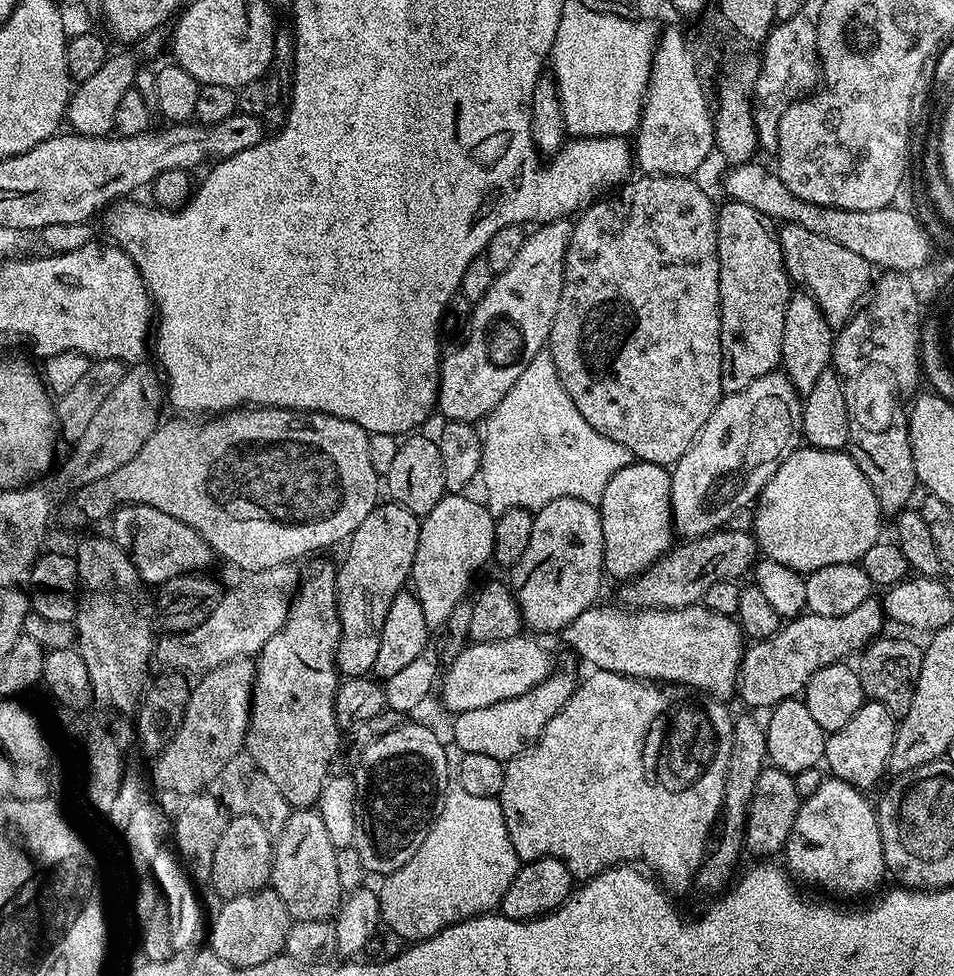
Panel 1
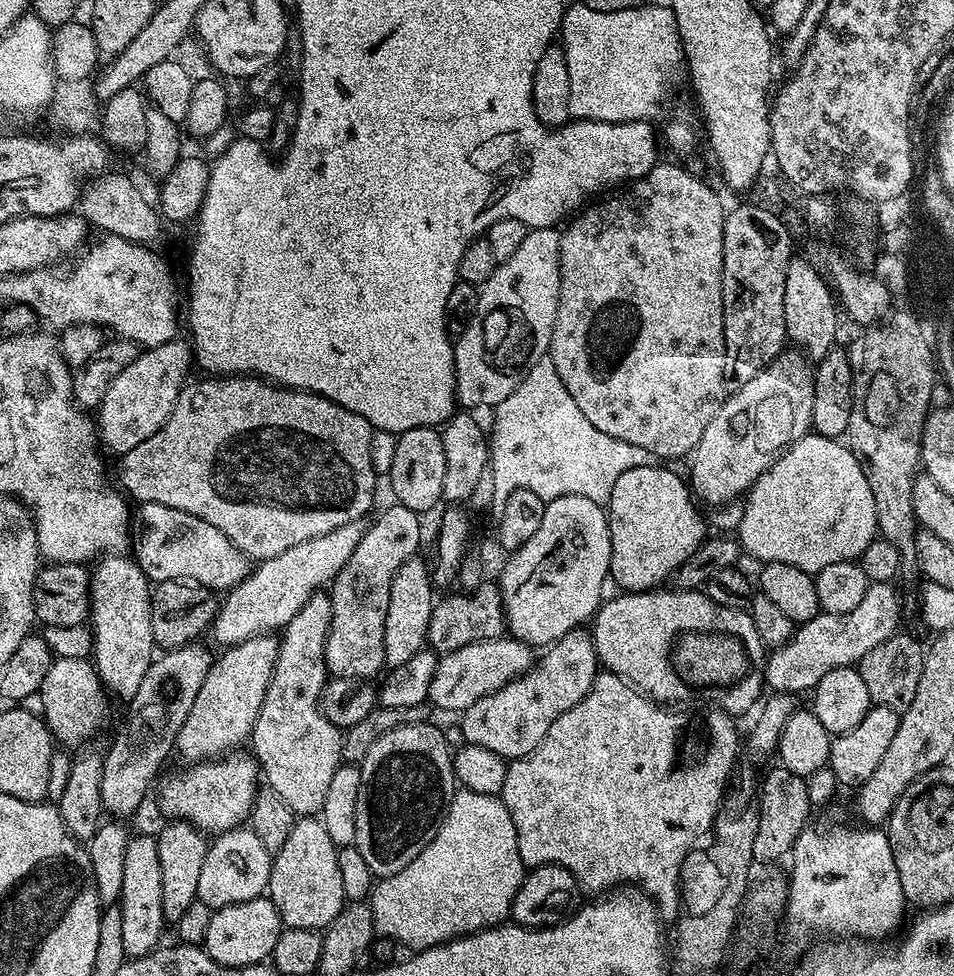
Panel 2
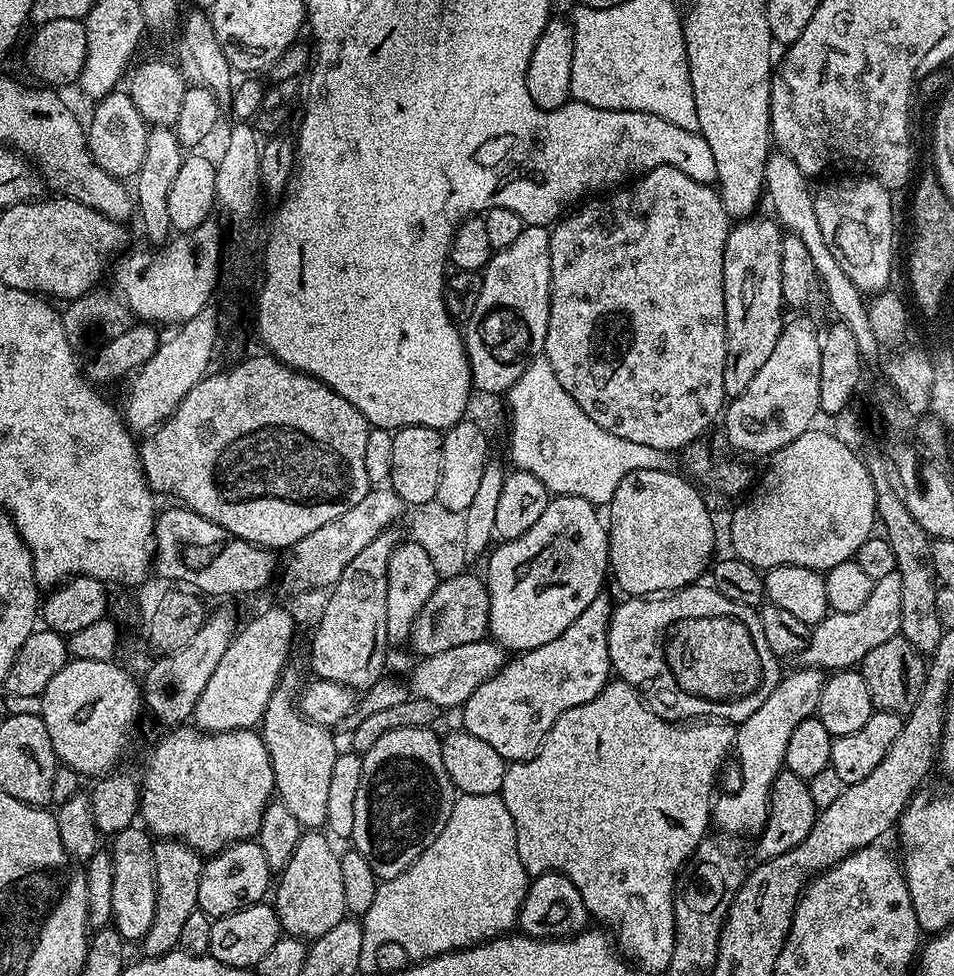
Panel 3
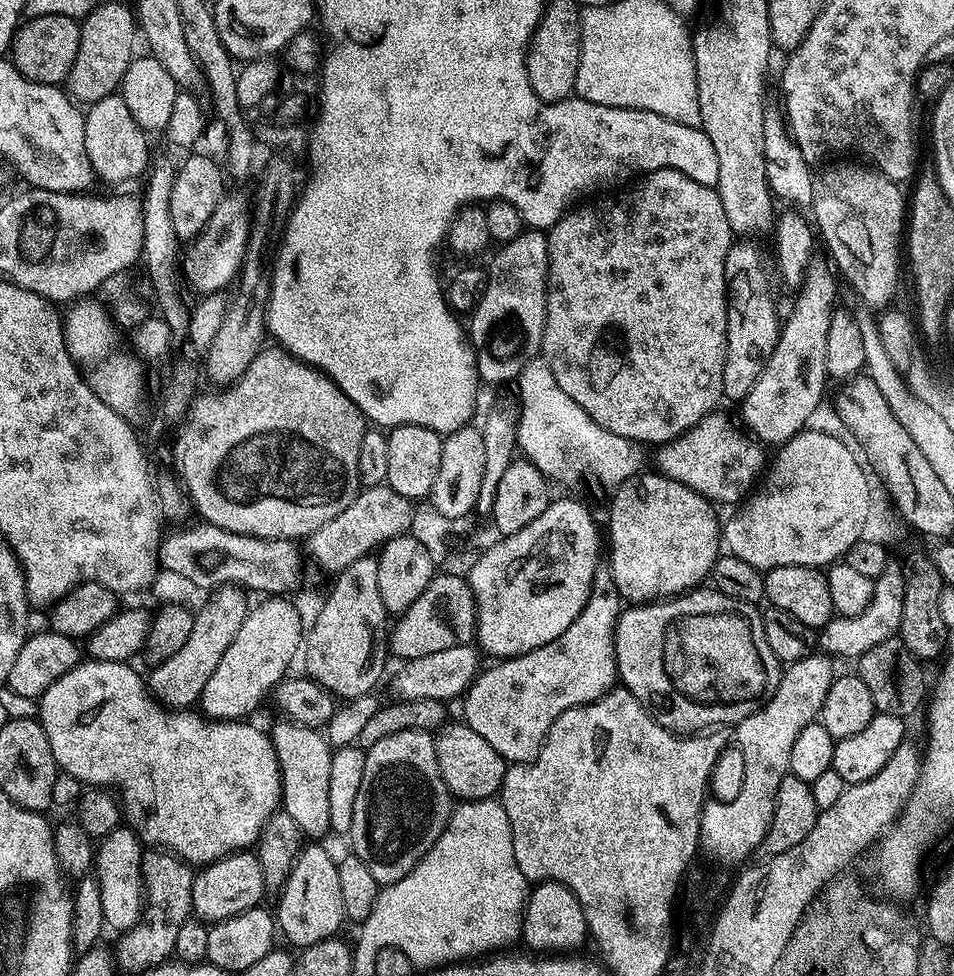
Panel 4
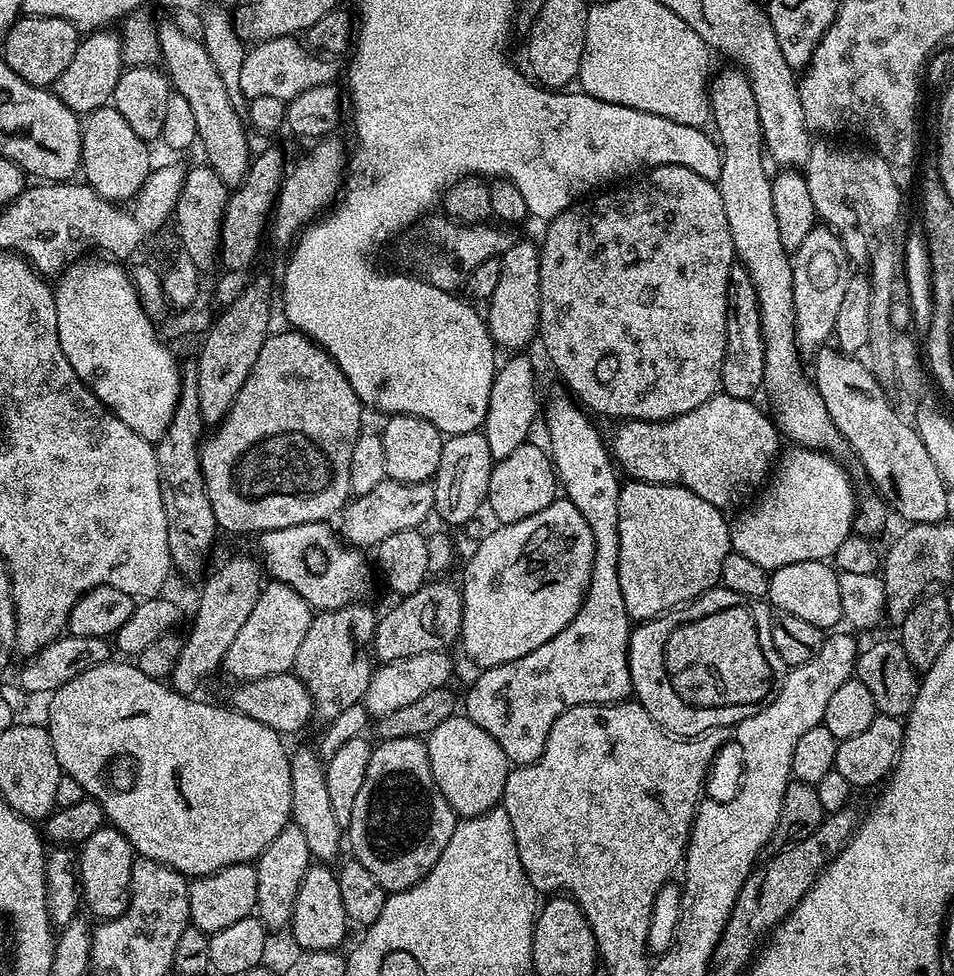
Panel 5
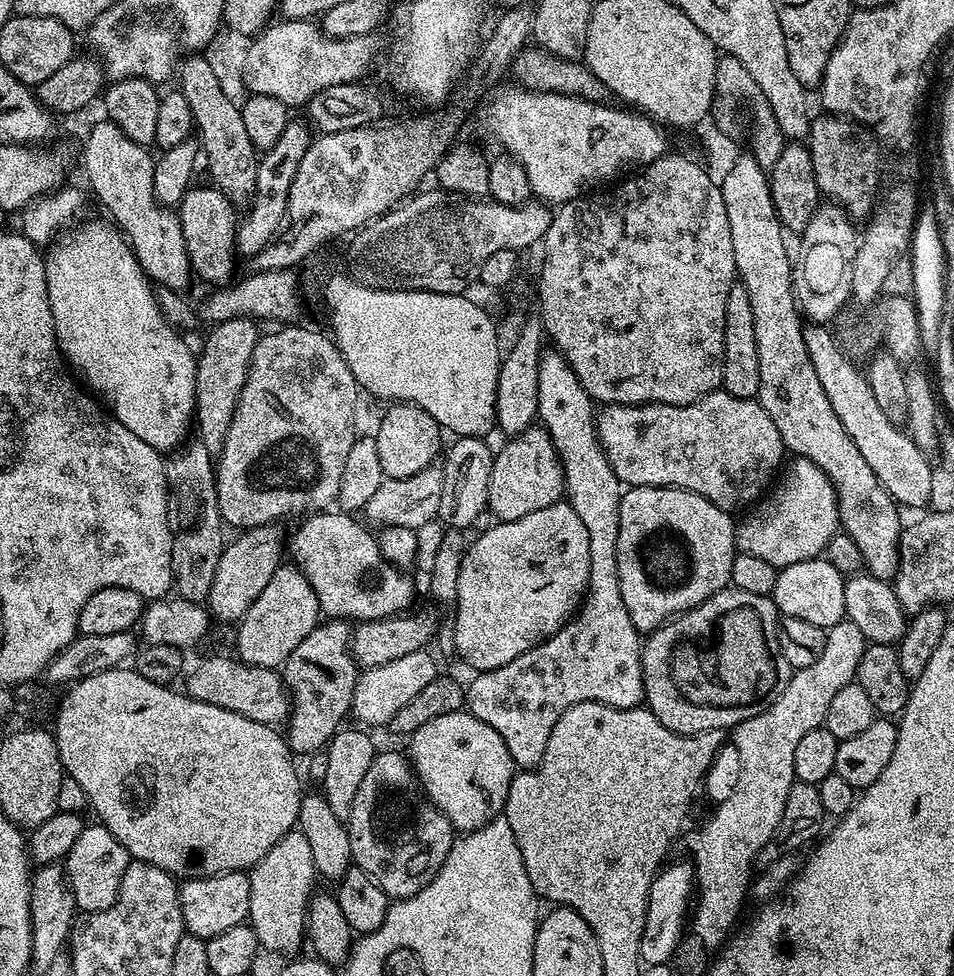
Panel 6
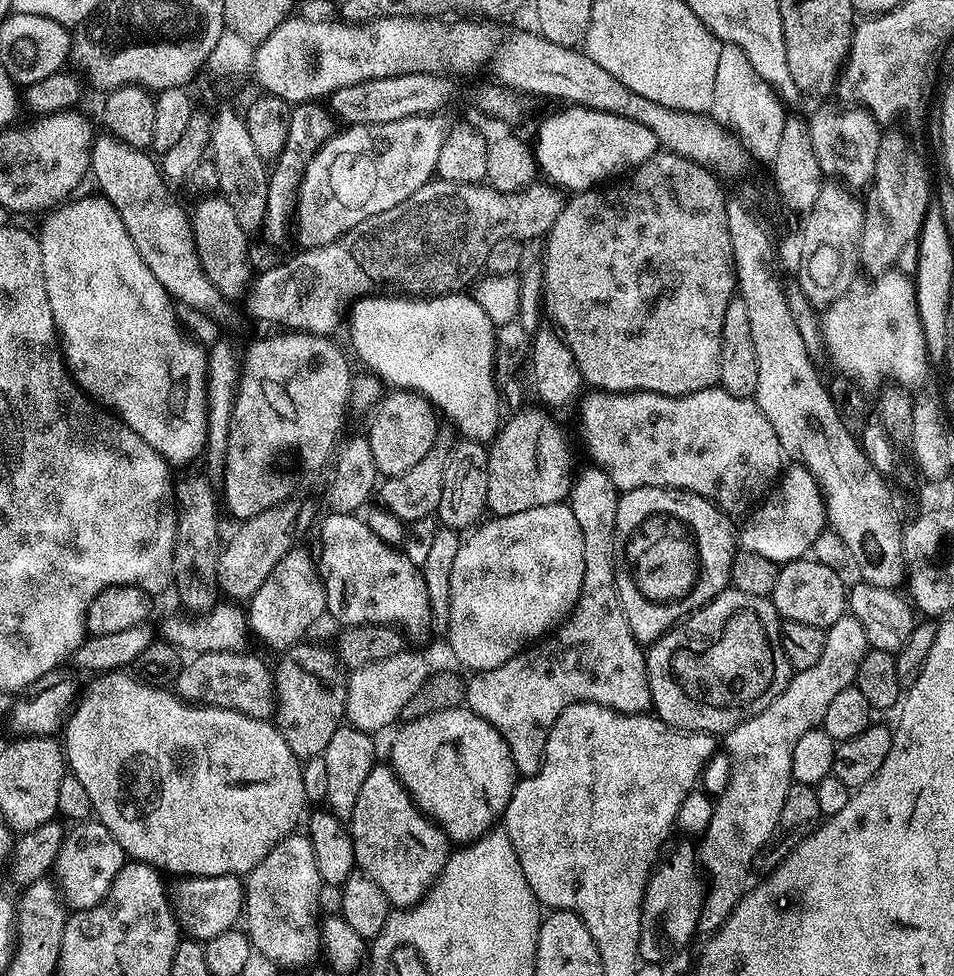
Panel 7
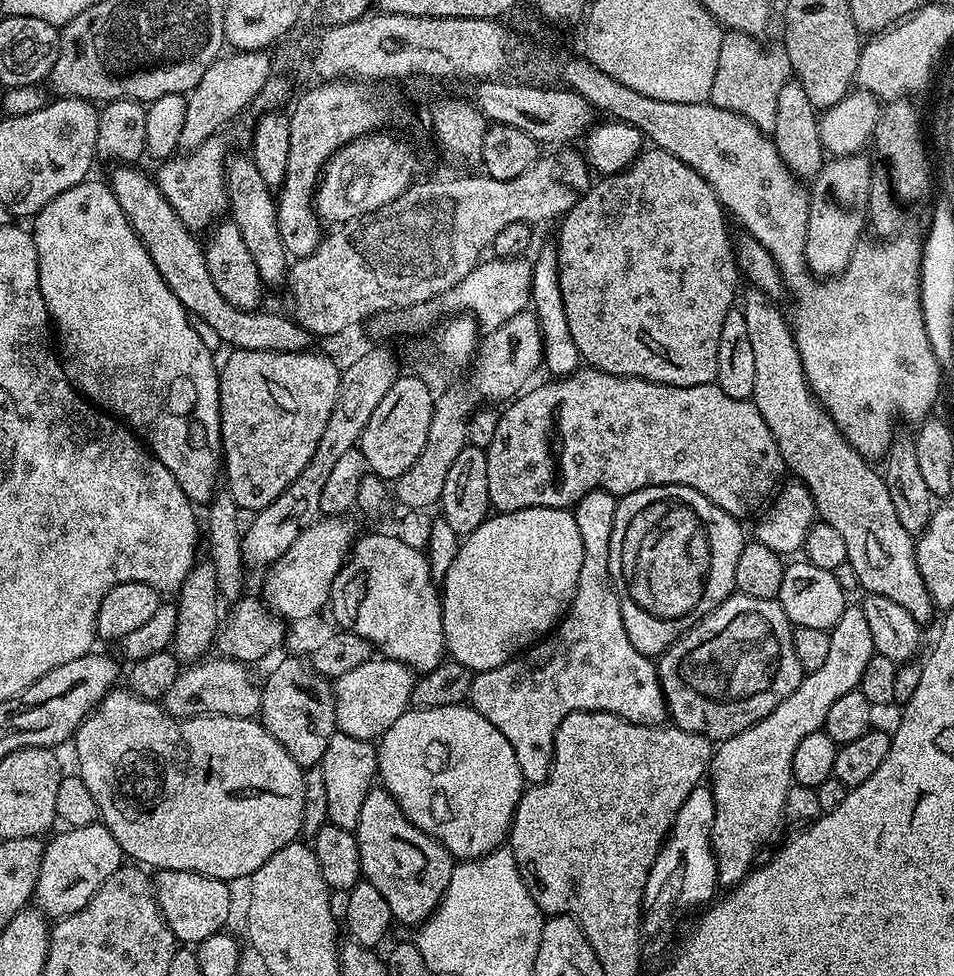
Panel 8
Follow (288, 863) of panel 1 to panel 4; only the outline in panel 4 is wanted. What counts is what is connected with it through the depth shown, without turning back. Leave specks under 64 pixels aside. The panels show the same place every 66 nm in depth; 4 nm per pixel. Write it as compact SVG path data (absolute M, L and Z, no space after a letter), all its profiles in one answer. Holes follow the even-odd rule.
M312 842L309 844L312 844L309 846L309 848L308 848L308 845L301 847L300 855L297 856L296 862L294 866L292 867L290 874L288 875L288 881L287 883L284 884L282 893L280 894L282 895L280 898L280 909L278 910L275 909L275 912L274 912L274 916L275 916L275 919L278 921L278 928L279 928L279 931L282 933L283 939L285 936L285 938L288 939L289 942L293 944L293 946L291 945L291 947L296 950L303 950L303 949L309 948L309 946L312 944L317 944L318 942L322 942L323 940L333 939L333 937L335 937L337 933L339 933L336 931L338 931L339 928L343 926L343 924L346 924L346 917L345 917L344 911L342 910L342 889L340 888L340 885L338 883L337 857L335 855L332 857L331 854L328 853L327 850L324 849L322 845L320 845L323 843Z

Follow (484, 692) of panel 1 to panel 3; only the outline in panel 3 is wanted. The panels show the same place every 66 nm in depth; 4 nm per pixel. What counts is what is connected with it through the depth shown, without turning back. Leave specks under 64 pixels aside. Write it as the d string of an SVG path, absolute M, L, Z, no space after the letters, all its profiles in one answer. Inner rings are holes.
M487 639L470 642L466 646L454 646L454 650L442 650L442 654L423 657L412 672L410 692L413 697L434 702L437 708L459 709L498 669L506 663L505 649Z

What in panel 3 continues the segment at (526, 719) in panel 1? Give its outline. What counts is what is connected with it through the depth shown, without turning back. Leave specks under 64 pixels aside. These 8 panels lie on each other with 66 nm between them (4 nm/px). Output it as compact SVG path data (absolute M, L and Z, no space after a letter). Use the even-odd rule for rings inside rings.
M601 594L546 646L513 655L489 680L482 682L462 706L463 731L482 738L498 750L505 762L531 760L546 734L566 710L590 702L610 683L613 675L608 649L608 623L613 601Z

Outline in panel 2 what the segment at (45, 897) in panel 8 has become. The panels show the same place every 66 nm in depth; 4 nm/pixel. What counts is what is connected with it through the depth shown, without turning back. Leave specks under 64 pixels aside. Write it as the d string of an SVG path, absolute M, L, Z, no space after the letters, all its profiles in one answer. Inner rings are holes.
M133 835L126 846L118 901L122 912L122 941L128 958L149 955L155 952L161 943L160 935L163 934L164 928L166 929L163 897L162 866L158 858L156 836Z

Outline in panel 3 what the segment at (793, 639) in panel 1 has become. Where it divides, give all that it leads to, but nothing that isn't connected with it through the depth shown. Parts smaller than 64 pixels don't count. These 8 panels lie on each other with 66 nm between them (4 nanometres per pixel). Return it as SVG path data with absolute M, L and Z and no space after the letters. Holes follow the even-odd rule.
M899 572L886 574L886 578L874 581L870 598L851 614L832 612L821 624L812 628L812 637L808 648L802 654L805 665L821 670L852 670L859 665L870 650L890 642L890 638L900 635L902 622L902 578Z

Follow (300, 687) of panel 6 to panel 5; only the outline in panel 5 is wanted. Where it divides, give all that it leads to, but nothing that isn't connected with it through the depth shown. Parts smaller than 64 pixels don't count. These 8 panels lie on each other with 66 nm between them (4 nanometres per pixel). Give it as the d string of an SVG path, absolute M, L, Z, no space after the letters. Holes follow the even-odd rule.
M357 602L335 608L333 612L317 611L310 622L310 630L306 630L306 638L302 638L302 646L298 646L294 671L306 690L310 690L317 721L332 721L342 710L364 699L374 671L370 649L378 619L377 613L372 613L366 605Z

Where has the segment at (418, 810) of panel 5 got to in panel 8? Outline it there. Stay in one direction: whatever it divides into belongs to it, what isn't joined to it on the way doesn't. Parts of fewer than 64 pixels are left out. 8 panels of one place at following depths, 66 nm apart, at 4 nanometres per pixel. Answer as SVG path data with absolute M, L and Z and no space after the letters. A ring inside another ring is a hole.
M374 786L366 794L354 831L363 879L371 882L382 894L382 898L386 898L393 921L400 923L401 920L404 924L423 925L439 906L440 899L444 897L444 891L452 877L454 857L434 838L430 838L430 834L418 830L418 826L414 826L414 822L410 822L402 814L396 799L383 786Z

